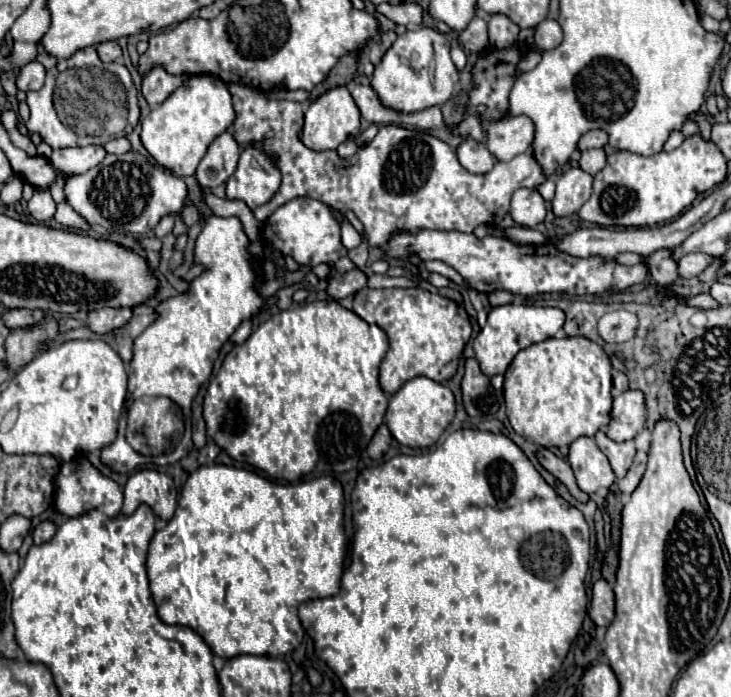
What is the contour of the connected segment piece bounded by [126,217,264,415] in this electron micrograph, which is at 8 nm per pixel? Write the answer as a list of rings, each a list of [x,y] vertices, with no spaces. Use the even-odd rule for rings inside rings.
[[[210,217],[206,221],[204,229],[200,231],[196,239],[196,249],[194,249],[196,263],[202,263],[206,267],[206,273],[192,281],[188,293],[182,293],[178,297],[172,297],[160,303],[156,307],[160,317],[134,339],[134,359],[126,369],[128,371],[128,401],[136,401],[144,395],[164,395],[172,399],[176,405],[180,405],[186,415],[190,415],[192,401],[196,393],[200,391],[200,385],[208,381],[212,373],[212,363],[220,347],[238,329],[238,325],[244,319],[254,317],[264,303],[260,295],[254,291],[254,285],[262,279],[256,267],[252,265],[246,247],[248,247],[248,237],[238,217]]]

